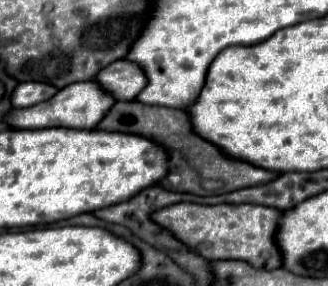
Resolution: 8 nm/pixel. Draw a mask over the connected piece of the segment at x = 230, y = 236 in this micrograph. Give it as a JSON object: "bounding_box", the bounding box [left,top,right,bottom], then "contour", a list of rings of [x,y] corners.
{"bounding_box":[151,202,281,270],"contour":[[[181,202],[153,212],[151,220],[161,228],[169,230],[173,238],[183,242],[191,252],[203,256],[205,260],[243,260],[253,268],[275,270],[281,266],[281,254],[275,246],[275,230],[279,216],[279,210],[255,204],[201,206]]]}

